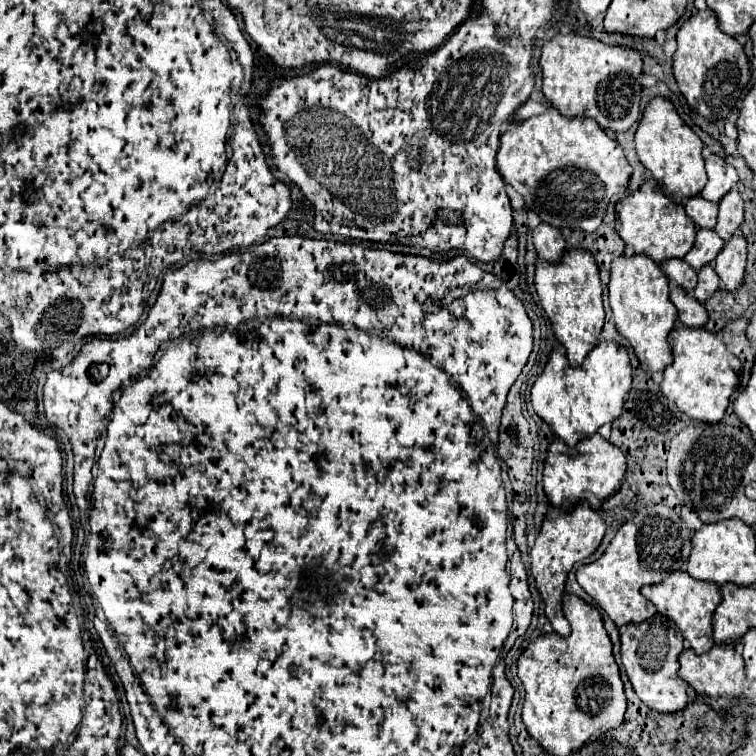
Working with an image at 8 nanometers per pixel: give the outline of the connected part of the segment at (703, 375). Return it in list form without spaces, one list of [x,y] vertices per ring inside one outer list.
[[[678,325],[670,333],[670,347],[674,363],[664,369],[662,393],[666,399],[676,403],[676,407],[702,423],[718,423],[730,403],[730,395],[738,385],[740,359],[726,349],[718,335],[706,329],[690,329]]]

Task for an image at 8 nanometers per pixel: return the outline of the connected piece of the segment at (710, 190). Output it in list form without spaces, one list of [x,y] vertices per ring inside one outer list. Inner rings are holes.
[[[710,155],[706,159],[706,173],[708,173],[708,183],[702,189],[702,197],[708,201],[720,201],[738,181],[736,169],[726,165],[726,161],[716,155]]]

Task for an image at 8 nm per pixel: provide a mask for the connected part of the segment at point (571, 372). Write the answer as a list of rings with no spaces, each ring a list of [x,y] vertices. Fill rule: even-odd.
[[[596,345],[582,367],[570,367],[564,347],[556,347],[548,359],[544,373],[532,385],[532,407],[540,419],[548,423],[552,433],[568,447],[576,447],[580,439],[594,435],[604,423],[620,417],[624,397],[630,391],[632,367],[628,357],[620,357],[620,345]]]

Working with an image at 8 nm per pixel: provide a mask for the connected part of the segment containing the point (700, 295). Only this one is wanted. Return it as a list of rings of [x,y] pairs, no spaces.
[[[706,265],[704,269],[698,271],[698,285],[692,291],[692,295],[694,295],[696,301],[704,303],[706,299],[710,299],[716,293],[716,289],[720,289],[720,279],[714,273],[714,267],[712,265]]]

